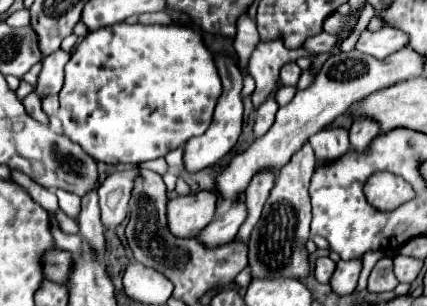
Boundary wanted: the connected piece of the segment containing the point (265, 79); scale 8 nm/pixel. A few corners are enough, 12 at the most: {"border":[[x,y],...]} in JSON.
{"border":[[280,37],[260,41],[248,61],[256,79],[252,103],[266,101],[278,83],[280,67],[298,57],[305,49],[286,49]]}

